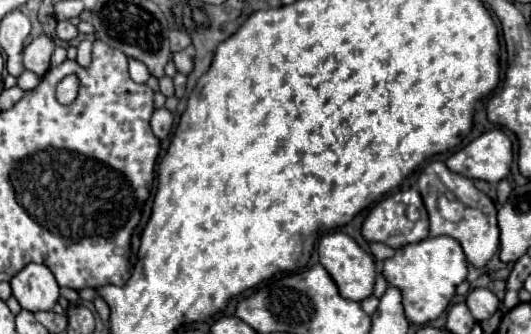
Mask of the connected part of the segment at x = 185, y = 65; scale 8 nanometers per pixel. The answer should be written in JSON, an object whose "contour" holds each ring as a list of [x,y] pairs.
{"contour":[[[189,45],[187,49],[179,51],[179,53],[173,53],[173,61],[175,61],[175,67],[179,73],[183,75],[189,75],[193,71],[193,59],[195,59],[195,47]]]}

